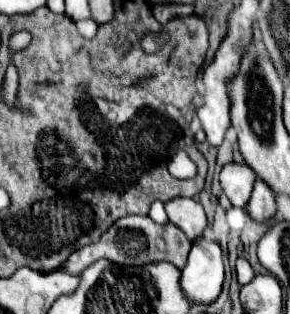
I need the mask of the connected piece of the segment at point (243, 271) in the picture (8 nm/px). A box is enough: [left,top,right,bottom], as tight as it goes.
[236,258,254,284]

